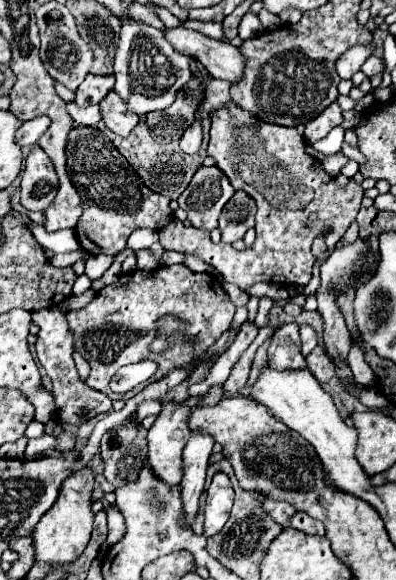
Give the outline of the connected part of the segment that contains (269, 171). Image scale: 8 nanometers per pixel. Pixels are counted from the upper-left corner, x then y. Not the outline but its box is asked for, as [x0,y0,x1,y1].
[158,102,364,292]

